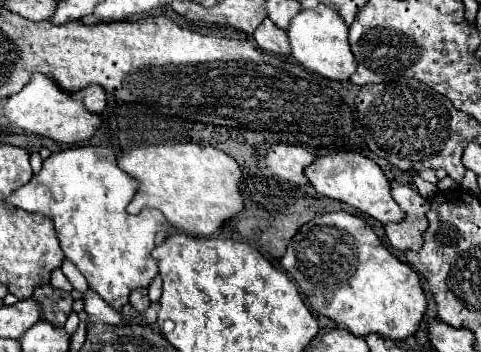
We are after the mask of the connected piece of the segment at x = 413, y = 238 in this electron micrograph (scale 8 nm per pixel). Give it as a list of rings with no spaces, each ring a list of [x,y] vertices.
[[[396,186],[392,188],[392,196],[398,206],[406,212],[406,218],[400,224],[388,224],[386,236],[394,250],[420,250],[422,248],[422,234],[428,228],[426,212],[428,200],[418,194],[418,190],[410,186]]]

